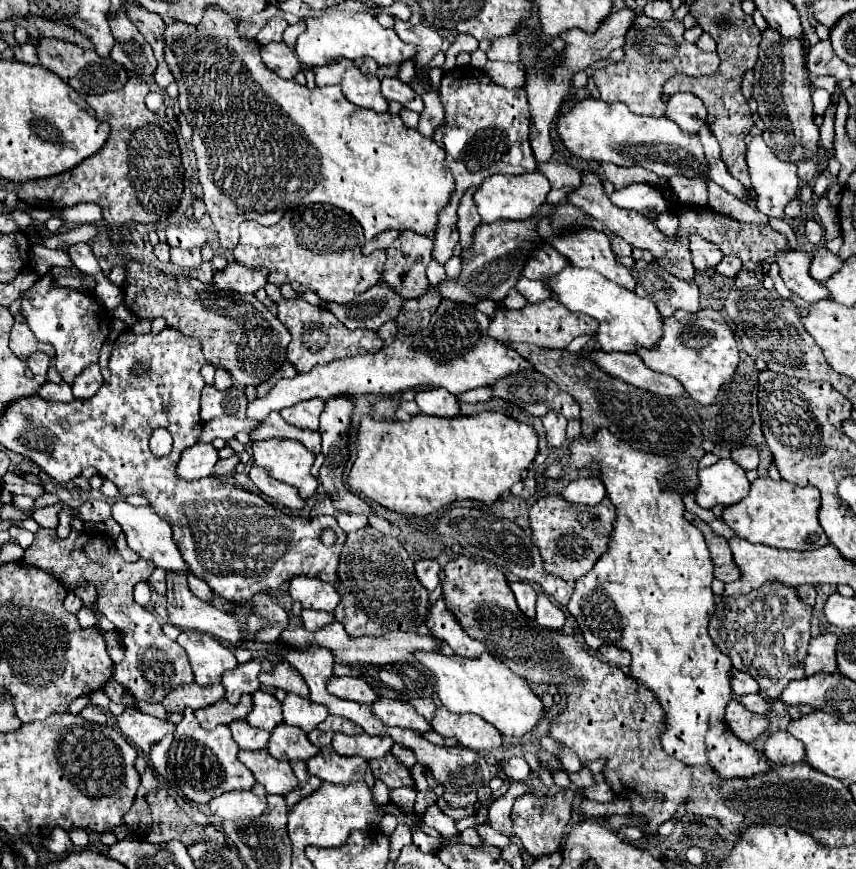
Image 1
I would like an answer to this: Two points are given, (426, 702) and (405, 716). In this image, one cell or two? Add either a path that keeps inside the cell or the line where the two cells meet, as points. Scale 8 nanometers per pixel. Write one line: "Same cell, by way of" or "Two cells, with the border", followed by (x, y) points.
Two cells, with the border (410, 702), (410, 704), (413, 706), (413, 709), (416, 709), (417, 713), (422, 714), (422, 716), (424, 716), (424, 718), (429, 723), (431, 723)

